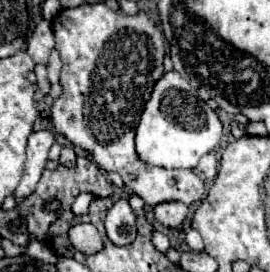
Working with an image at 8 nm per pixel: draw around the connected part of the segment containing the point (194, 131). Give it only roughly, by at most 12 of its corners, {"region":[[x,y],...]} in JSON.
{"region":[[175,70],[145,104],[141,160],[195,168],[221,120]]}

